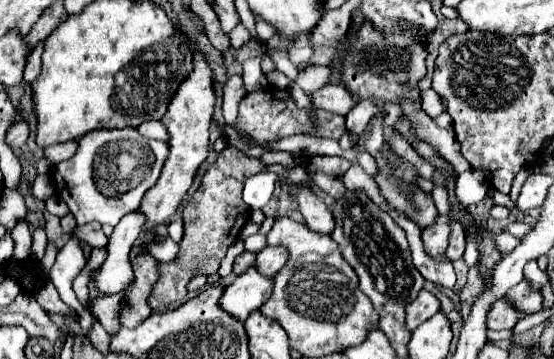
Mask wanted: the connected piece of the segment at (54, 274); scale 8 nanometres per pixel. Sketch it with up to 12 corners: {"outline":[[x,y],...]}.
{"outline":[[78,238],[56,256],[50,280],[60,298],[80,314],[82,336],[94,318],[72,290],[74,278],[86,266]]}

